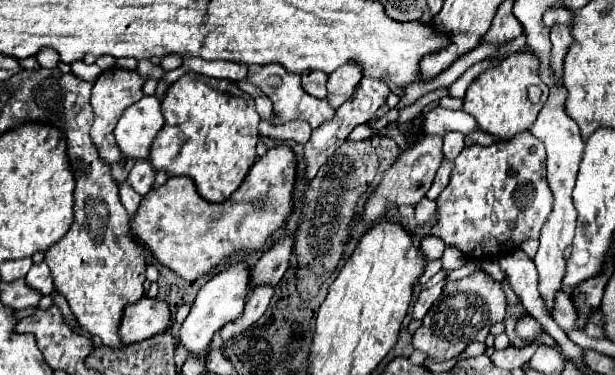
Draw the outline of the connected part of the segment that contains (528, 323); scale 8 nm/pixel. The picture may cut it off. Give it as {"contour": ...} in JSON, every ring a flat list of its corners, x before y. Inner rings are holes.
{"contour":[[525,315,525,317,519,319,519,323,517,323,517,333,519,333,523,339,527,339,527,341,535,341,535,337,537,337,539,333,543,333,543,329,541,329,541,325,539,325,533,317]]}

